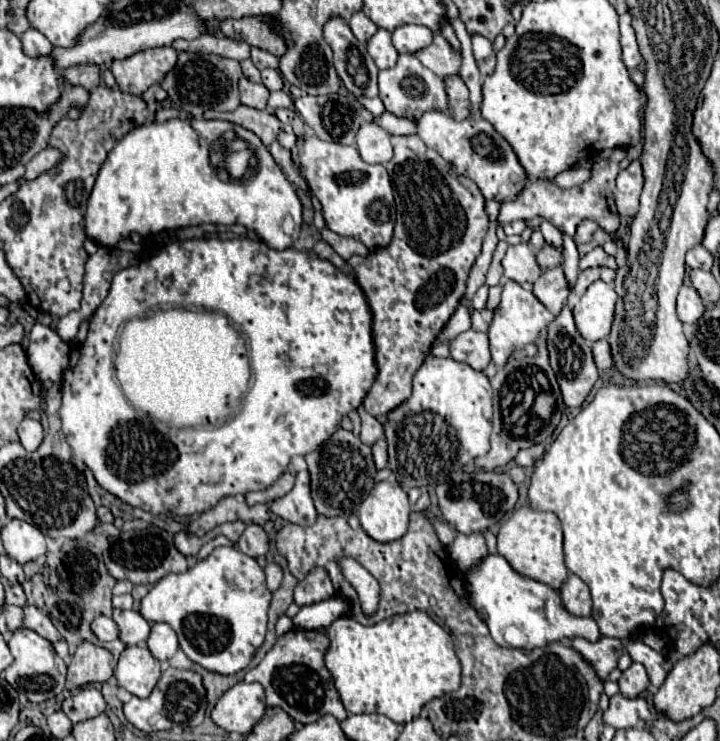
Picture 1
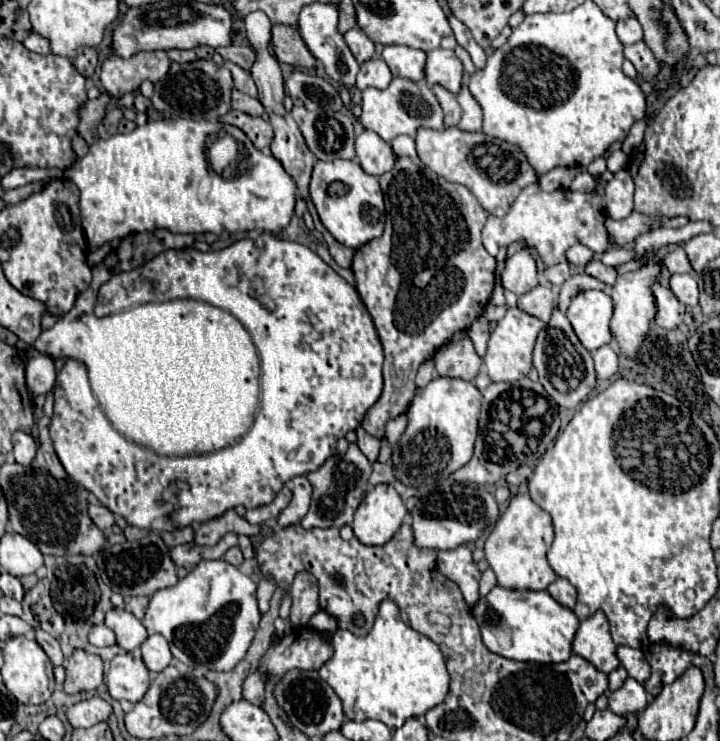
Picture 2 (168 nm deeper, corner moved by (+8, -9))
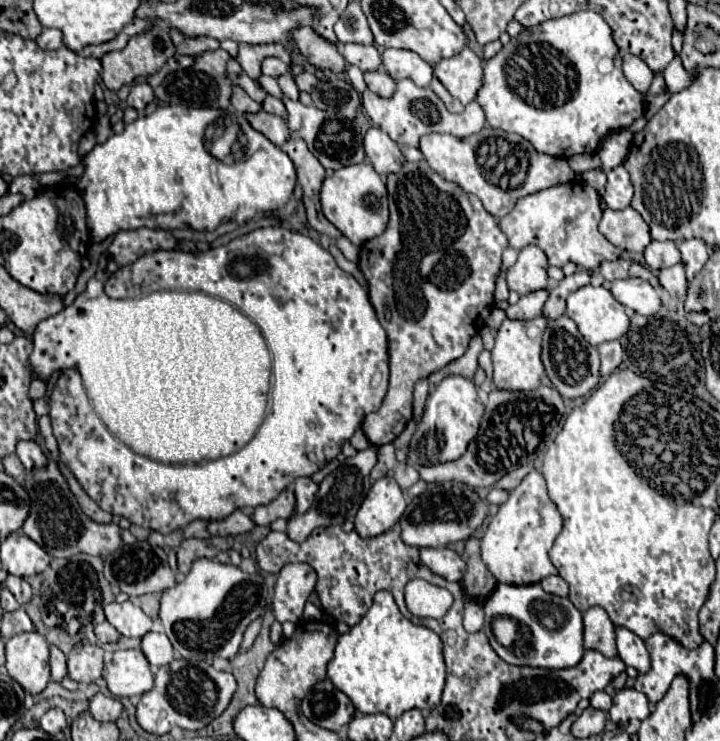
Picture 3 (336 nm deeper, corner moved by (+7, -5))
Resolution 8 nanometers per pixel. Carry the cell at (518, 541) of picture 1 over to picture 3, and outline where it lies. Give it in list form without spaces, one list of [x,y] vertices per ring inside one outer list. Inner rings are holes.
[[[533,469],[509,493],[509,499],[499,507],[497,515],[491,519],[481,539],[481,557],[499,583],[507,585],[539,583],[541,579],[557,573],[555,565],[549,559],[549,549],[553,547],[553,541],[561,533],[561,527],[563,519],[547,495],[545,479],[541,479],[541,473]]]

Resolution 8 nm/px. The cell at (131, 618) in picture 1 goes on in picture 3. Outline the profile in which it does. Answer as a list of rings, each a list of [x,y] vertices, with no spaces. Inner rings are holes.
[[[131,601],[109,603],[105,607],[105,617],[123,637],[143,637],[151,631],[151,619]]]

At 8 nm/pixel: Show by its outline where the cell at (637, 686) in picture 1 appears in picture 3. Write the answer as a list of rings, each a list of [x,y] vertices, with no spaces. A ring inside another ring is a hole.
[[[627,687],[615,693],[613,707],[609,709],[609,717],[615,723],[627,723],[631,719],[647,719],[649,717],[649,701],[645,693]]]

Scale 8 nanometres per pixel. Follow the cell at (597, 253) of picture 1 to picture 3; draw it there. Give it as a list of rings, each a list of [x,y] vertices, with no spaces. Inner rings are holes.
[[[615,259],[615,261],[603,261],[599,265],[599,273],[605,281],[615,281],[615,279],[625,279],[629,271],[629,261],[625,259]]]

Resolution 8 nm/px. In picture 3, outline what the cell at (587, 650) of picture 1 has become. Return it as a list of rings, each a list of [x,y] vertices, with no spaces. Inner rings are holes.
[[[591,607],[583,613],[583,639],[585,649],[601,651],[605,657],[613,659],[617,655],[615,649],[615,627],[603,607]]]

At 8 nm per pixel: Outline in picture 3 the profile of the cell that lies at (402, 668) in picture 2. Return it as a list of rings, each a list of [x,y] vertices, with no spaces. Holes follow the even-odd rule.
[[[377,591],[373,605],[365,613],[365,617],[347,633],[339,635],[335,657],[327,665],[327,677],[333,681],[337,689],[341,689],[353,701],[355,709],[365,715],[383,713],[391,719],[397,719],[413,707],[433,709],[441,701],[441,693],[445,687],[443,643],[435,631],[421,625],[413,625],[409,619],[405,619],[389,591]]]

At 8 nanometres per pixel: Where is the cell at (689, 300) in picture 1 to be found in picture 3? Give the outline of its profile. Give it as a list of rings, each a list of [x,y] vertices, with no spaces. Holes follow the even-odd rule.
[[[621,279],[611,283],[613,297],[639,315],[653,317],[661,311],[661,289],[645,279]]]

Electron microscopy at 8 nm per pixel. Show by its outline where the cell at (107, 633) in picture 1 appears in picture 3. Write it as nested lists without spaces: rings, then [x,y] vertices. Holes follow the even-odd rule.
[[[107,621],[95,627],[95,635],[97,635],[97,639],[99,639],[99,641],[103,641],[103,643],[111,643],[111,641],[117,641],[117,639],[119,639],[117,629],[115,629],[115,627],[111,627]]]

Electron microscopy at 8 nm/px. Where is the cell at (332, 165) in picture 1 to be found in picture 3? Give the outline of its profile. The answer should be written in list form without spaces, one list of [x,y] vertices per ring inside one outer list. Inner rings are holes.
[[[363,161],[359,165],[341,167],[329,173],[321,185],[321,207],[323,215],[353,243],[361,245],[385,231],[389,211],[387,211],[387,189],[383,179],[375,173],[373,165]]]

